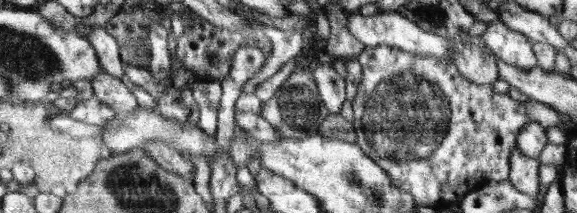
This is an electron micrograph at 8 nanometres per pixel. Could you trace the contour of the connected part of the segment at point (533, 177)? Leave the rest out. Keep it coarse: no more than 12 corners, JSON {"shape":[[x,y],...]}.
{"shape":[[514,145],[507,180],[519,193],[539,195],[539,159]]}

